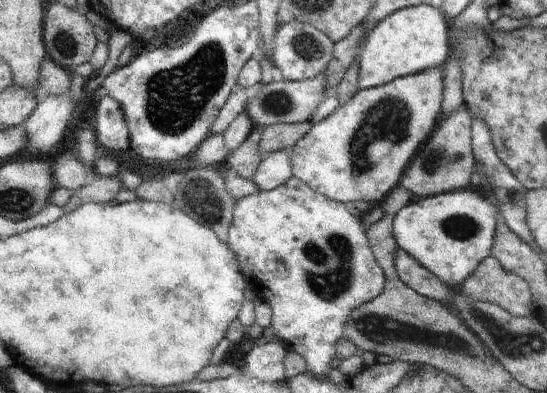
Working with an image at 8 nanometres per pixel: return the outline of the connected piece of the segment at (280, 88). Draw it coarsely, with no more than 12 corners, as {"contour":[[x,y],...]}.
{"contour":[[319,74],[264,84],[246,104],[254,129],[312,121],[333,92]]}

